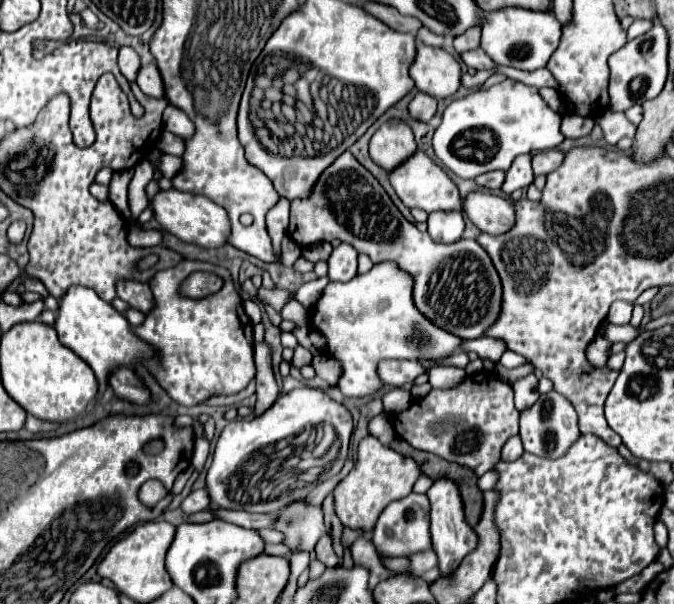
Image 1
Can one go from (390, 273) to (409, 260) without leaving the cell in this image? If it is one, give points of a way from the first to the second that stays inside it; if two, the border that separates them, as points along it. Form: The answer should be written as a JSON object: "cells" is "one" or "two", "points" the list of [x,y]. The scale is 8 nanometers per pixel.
{"cells":"two","points":[[373,263],[394,261],[397,262],[401,269],[407,270],[412,274],[413,301],[416,303],[417,309],[425,316]]}

